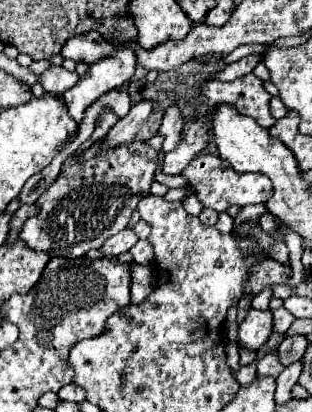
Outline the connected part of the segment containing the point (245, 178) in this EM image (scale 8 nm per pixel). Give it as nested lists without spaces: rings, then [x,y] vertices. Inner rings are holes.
[[[204,153],[200,157],[196,157],[182,173],[190,185],[194,185],[194,193],[198,197],[198,201],[208,207],[214,209],[218,213],[226,211],[230,205],[238,205],[238,207],[246,207],[246,205],[254,205],[254,203],[266,203],[268,201],[268,193],[272,193],[272,183],[268,181],[268,177],[264,177],[262,173],[236,173],[234,169],[222,169],[220,159],[216,155]]]

